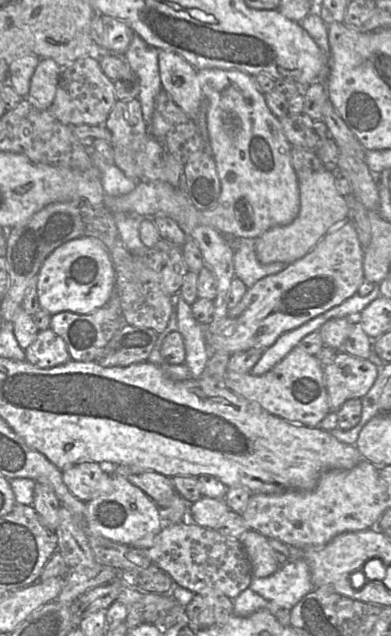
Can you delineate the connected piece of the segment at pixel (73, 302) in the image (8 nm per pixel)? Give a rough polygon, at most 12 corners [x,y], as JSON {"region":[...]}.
{"region":[[105,245],[57,247],[37,276],[50,315],[104,307],[116,274]]}

